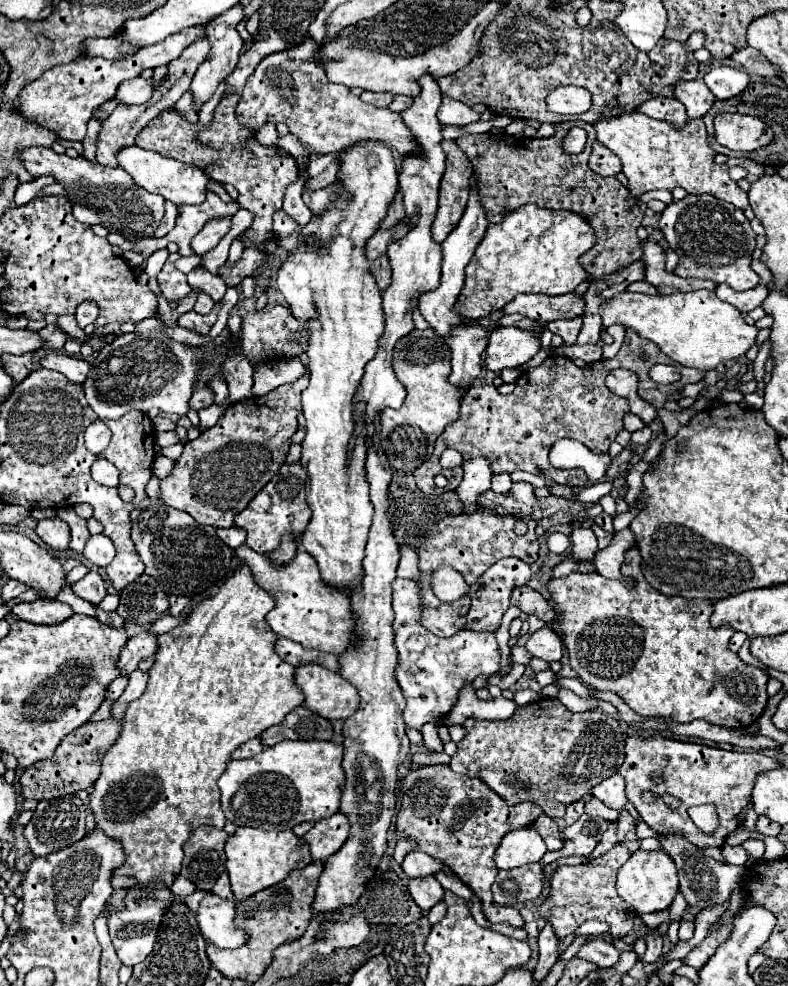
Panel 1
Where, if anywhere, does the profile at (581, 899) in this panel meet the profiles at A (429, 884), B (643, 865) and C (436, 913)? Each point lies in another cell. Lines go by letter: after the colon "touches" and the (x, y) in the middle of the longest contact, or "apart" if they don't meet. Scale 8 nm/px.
A: apart
B: touches (617, 891)
C: apart

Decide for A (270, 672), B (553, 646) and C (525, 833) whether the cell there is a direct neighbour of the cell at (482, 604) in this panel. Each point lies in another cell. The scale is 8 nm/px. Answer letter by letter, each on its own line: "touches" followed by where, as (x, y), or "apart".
A: apart
B: apart
C: apart

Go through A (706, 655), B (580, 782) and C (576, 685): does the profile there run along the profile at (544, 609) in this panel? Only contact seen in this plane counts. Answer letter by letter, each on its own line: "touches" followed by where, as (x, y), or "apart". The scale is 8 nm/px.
A: touches (553, 617)
B: apart
C: apart

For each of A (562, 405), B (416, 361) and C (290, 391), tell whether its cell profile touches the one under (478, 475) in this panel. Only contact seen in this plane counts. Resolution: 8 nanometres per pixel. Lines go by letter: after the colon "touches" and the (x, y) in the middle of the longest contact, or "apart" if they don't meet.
A: touches (483, 458)
B: apart
C: apart

